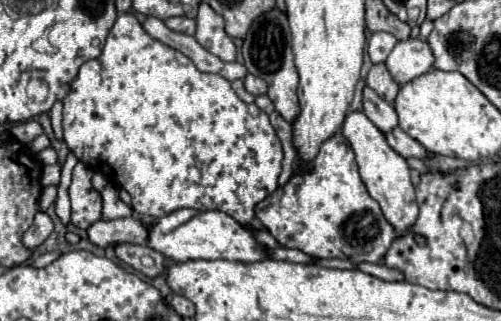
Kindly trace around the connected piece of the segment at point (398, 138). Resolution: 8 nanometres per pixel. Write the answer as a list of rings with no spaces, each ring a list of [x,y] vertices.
[[[394,127],[390,133],[384,133],[388,145],[400,153],[402,157],[418,157],[418,159],[424,159],[428,155],[428,151],[416,141],[412,139],[410,135],[406,135],[400,127]]]

